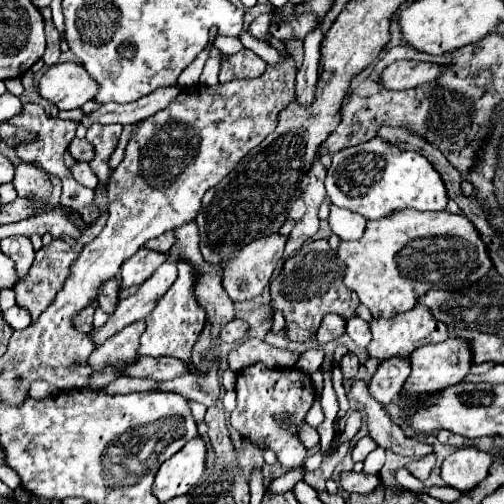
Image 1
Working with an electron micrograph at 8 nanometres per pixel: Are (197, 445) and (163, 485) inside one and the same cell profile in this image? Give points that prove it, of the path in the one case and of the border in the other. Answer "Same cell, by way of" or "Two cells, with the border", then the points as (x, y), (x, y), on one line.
Same cell, by way of (179, 468)

